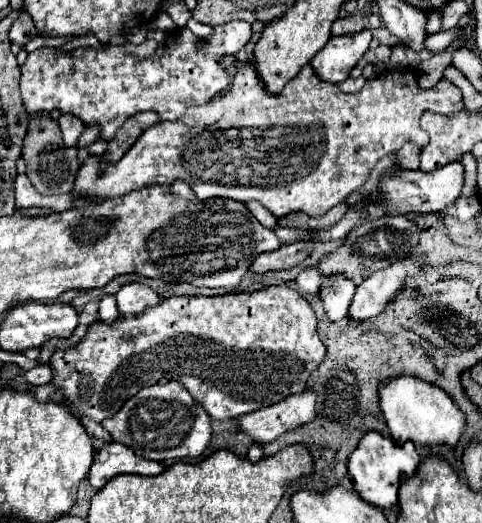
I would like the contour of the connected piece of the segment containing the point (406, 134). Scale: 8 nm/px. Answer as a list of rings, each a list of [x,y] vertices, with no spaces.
[[[248,61],[236,69],[228,91],[222,93],[218,101],[192,109],[192,113],[178,121],[160,121],[148,127],[120,161],[102,167],[102,155],[90,155],[78,169],[72,193],[88,201],[104,201],[122,197],[130,191],[142,189],[144,185],[172,185],[174,179],[182,179],[202,201],[210,197],[228,197],[244,203],[258,201],[276,219],[294,211],[322,217],[334,205],[344,203],[350,193],[358,191],[382,157],[398,153],[406,143],[414,143],[420,149],[426,147],[428,133],[424,133],[418,123],[422,111],[426,110],[435,113],[462,110],[460,87],[442,79],[434,88],[420,89],[412,71],[388,71],[374,83],[368,83],[364,91],[352,95],[342,93],[338,85],[320,81],[312,65],[306,65],[292,81],[286,83],[280,95],[274,95],[264,87],[254,61]]]

